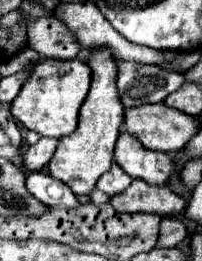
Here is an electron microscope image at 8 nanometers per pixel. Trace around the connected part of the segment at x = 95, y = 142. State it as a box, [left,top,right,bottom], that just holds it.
[49,53,123,195]

